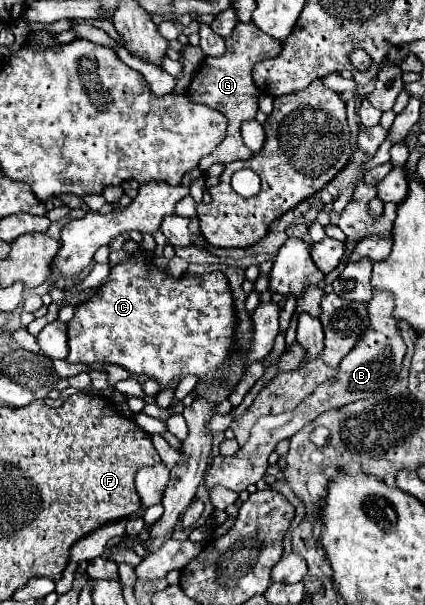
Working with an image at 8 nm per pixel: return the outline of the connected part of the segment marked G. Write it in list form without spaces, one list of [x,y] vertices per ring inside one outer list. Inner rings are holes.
[[[251,20],[249,24],[235,24],[233,32],[229,38],[225,38],[225,54],[219,58],[205,58],[201,62],[201,66],[197,68],[197,74],[193,76],[187,96],[193,102],[205,104],[213,110],[219,110],[225,118],[227,118],[227,136],[225,140],[219,144],[219,148],[215,148],[213,154],[203,157],[198,167],[202,172],[209,169],[209,166],[221,162],[221,164],[229,164],[235,160],[249,160],[253,156],[253,152],[245,146],[243,138],[241,138],[241,124],[245,120],[253,120],[257,114],[257,88],[251,82],[251,70],[257,62],[267,60],[267,58],[275,58],[281,52],[281,44],[279,40],[271,40],[271,36],[267,36],[265,32],[259,32],[259,28],[255,28],[255,22]]]

